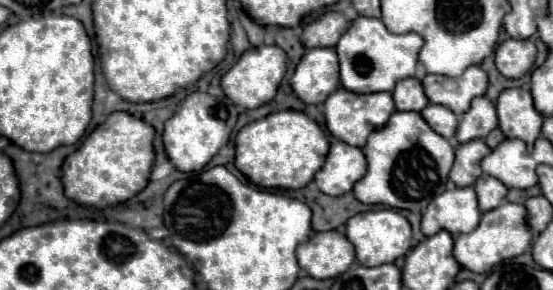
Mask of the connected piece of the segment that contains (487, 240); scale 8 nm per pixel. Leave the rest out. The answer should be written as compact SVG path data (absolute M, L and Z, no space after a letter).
M504 202L496 210L490 210L482 216L478 228L468 234L458 234L454 240L454 258L462 268L472 272L488 272L492 266L502 260L516 258L530 248L532 230L526 226L526 208L522 204Z

